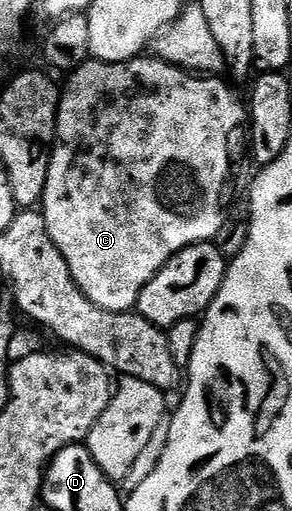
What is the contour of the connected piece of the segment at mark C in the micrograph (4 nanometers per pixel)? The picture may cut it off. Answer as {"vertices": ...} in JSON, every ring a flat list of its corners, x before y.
{"vertices":[[156,56,132,58,129,62,90,60,64,79,65,86,63,82,61,103,57,109,57,138,53,142,51,164,47,168,47,188,39,206,45,215,47,232,55,240,59,252,63,252,63,260,67,260,67,268,71,268,71,276,91,304,112,314,130,313,137,305,139,292,147,288,149,281,163,268,163,264,167,264,167,260,171,260,171,256,188,246,213,242,219,228,223,228,227,213,225,197,237,178,241,161,247,158,247,106,223,79,221,76,202,76,181,70]]}

